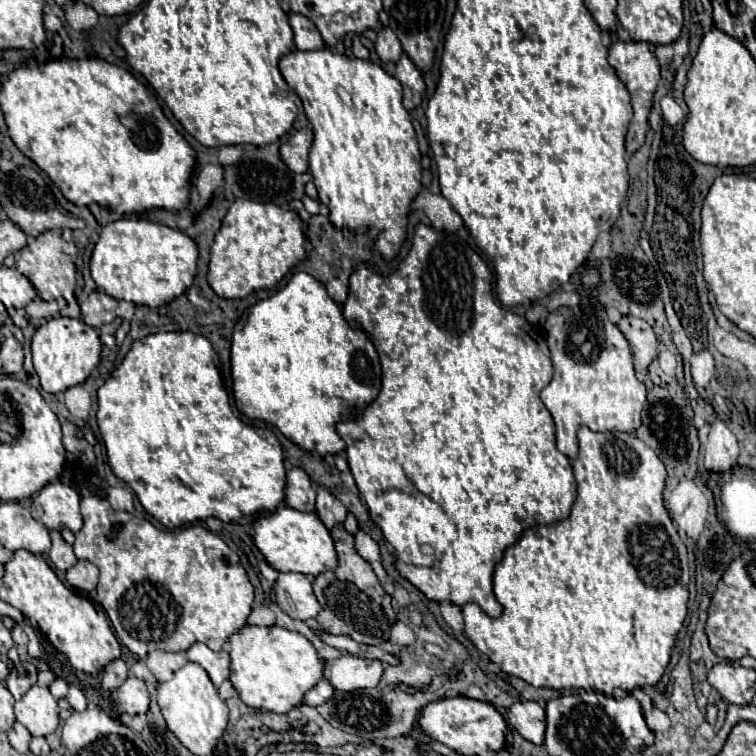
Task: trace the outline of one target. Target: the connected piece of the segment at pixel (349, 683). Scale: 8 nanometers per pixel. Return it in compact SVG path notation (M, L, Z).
M340 656L334 660L328 682L334 690L352 692L362 688L374 688L382 678L382 664L378 660L368 660L360 656Z

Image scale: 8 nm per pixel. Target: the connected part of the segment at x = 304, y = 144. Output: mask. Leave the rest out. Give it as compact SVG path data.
M300 128L288 140L280 146L280 156L284 164L294 172L306 172L308 170L308 150L312 146L312 130Z

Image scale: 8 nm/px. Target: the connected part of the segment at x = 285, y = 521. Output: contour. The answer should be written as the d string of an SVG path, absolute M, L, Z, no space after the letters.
M282 504L272 514L260 516L254 524L254 530L254 542L258 550L278 572L300 572L306 576L318 576L320 572L332 570L336 566L336 550L330 530L314 512L298 512Z

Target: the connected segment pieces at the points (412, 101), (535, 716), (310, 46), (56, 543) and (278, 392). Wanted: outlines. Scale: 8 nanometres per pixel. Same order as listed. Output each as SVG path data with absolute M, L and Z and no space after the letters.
M402 54L396 64L396 78L402 82L402 88L404 88L406 110L416 108L422 102L426 86L424 86L422 72L416 68L416 64L406 54Z
M516 702L506 712L508 722L532 744L544 744L546 730L546 712L536 702Z
M290 12L288 22L294 32L294 44L298 50L318 50L318 46L324 46L318 28L306 16Z
M50 532L52 538L52 548L50 548L50 560L54 562L54 566L62 572L66 572L68 568L72 568L78 560L72 552L72 546L64 542L64 538L60 536L60 532Z
M294 272L292 278L288 280L288 284L284 288L280 288L274 296L256 302L248 310L248 320L246 320L246 324L242 328L242 334L240 334L238 342L232 340L232 378L234 378L234 400L236 400L236 408L242 414L246 414L248 418L266 420L272 426L276 426L286 438L290 438L292 442L296 442L298 446L302 446L304 450L318 452L320 456L326 456L326 454L338 454L338 452L342 452L346 448L344 440L338 436L338 432L334 428L336 422L340 420L340 414L342 412L356 412L358 408L364 410L366 404L372 402L378 396L378 392L380 392L380 360L378 360L378 352L376 352L374 344L370 342L370 338L362 330L350 328L350 324L342 316L340 306L328 296L326 288L316 278L312 278L310 274L306 274L306 272Z

